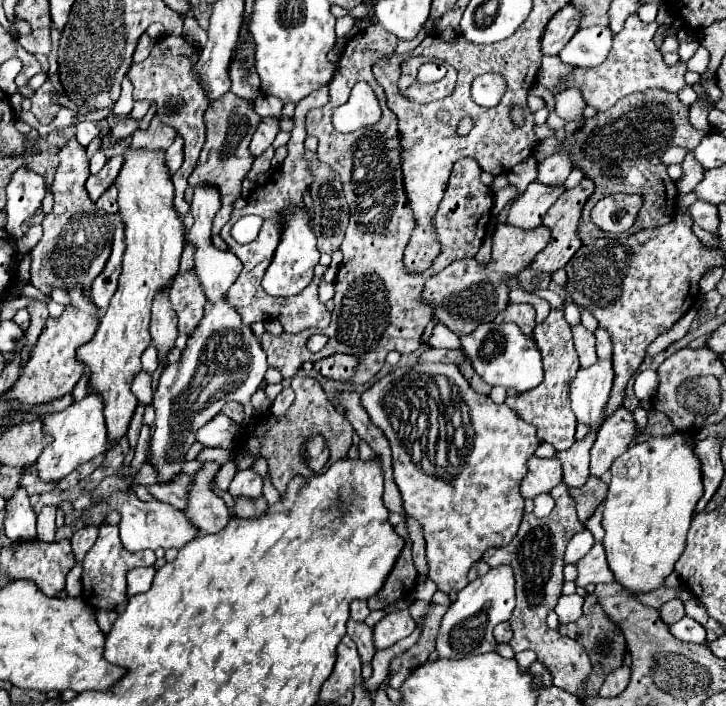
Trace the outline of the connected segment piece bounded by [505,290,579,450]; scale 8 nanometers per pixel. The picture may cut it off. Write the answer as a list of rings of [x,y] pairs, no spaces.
[[[537,290],[537,296],[545,298],[551,304],[551,314],[545,318],[545,322],[537,324],[533,330],[533,340],[535,346],[541,352],[543,358],[543,372],[545,378],[543,382],[527,392],[521,392],[513,398],[507,398],[507,406],[515,410],[525,422],[533,424],[537,428],[537,438],[539,442],[551,444],[555,450],[565,450],[575,442],[575,424],[577,420],[573,418],[573,410],[569,406],[569,384],[575,378],[579,370],[577,362],[577,352],[573,346],[573,336],[567,320],[563,318],[563,298],[551,290]]]

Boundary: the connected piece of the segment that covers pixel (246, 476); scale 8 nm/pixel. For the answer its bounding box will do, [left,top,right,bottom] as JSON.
[229,470,263,500]

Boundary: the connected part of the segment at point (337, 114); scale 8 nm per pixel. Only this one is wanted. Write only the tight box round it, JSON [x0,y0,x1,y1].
[332,81,381,133]

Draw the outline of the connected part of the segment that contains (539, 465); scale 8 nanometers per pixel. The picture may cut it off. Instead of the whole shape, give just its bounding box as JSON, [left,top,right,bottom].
[521,456,563,498]

